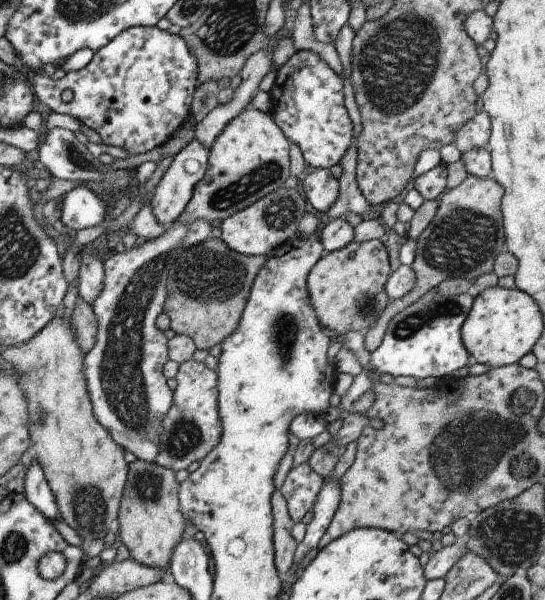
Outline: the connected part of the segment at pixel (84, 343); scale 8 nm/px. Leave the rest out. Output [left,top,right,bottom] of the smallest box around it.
[69,286,97,354]

